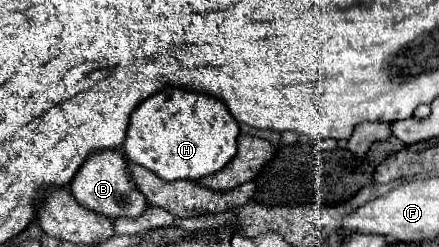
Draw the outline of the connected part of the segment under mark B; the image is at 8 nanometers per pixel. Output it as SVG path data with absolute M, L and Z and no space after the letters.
M102 149L102 151L94 151L82 163L82 167L78 169L78 173L74 175L74 179L70 183L70 191L72 191L74 199L80 205L84 205L86 209L104 213L110 219L116 219L116 217L132 217L134 219L134 217L140 217L148 207L146 197L134 185L136 183L130 177L128 159L116 149Z

